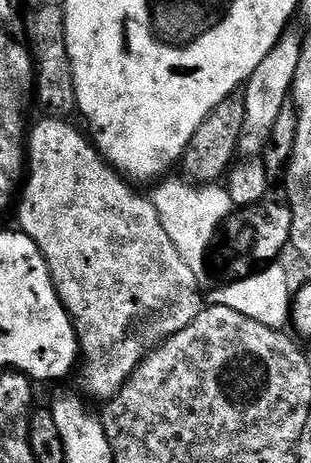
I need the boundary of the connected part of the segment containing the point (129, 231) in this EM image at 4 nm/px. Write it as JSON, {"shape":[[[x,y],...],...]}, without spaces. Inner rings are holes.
{"shape":[[[43,117],[35,128],[30,128],[29,134],[25,139],[25,164],[27,163],[27,184],[21,187],[19,199],[19,223],[23,234],[28,235],[41,249],[41,253],[47,262],[47,268],[51,274],[53,285],[61,297],[64,309],[70,313],[72,321],[75,323],[75,332],[79,338],[79,353],[81,356],[81,371],[83,367],[83,387],[82,390],[88,396],[106,401],[112,398],[123,387],[125,381],[136,370],[134,365],[129,363],[129,353],[137,353],[137,309],[145,309],[145,303],[137,307],[137,287],[133,287],[133,279],[145,279],[147,269],[153,269],[153,255],[176,255],[176,246],[169,239],[165,228],[161,225],[161,219],[158,216],[157,209],[154,207],[152,200],[145,197],[142,199],[134,191],[132,184],[120,172],[116,171],[102,155],[99,154],[98,148],[86,134],[82,135],[77,128],[63,117]]]}

